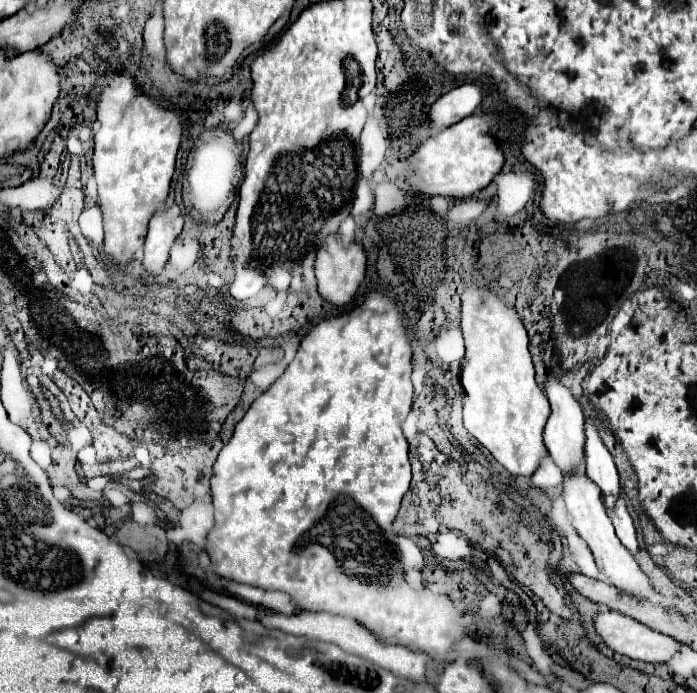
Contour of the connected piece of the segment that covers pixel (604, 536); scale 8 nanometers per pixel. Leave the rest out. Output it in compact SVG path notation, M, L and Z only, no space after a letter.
M574 467L572 473L564 473L562 485L564 485L562 497L564 497L566 509L570 513L572 525L578 531L578 535L588 543L604 581L614 585L614 587L618 587L618 589L622 589L622 591L626 591L626 593L630 593L630 595L642 595L644 587L650 587L648 577L640 571L640 567L634 561L634 557L628 553L628 549L616 537L614 525L612 525L610 517L606 515L606 507L602 503L600 489L586 477L582 467Z

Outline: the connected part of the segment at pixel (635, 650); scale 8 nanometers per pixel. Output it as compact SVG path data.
M604 609L602 613L598 613L594 617L594 625L596 625L598 635L602 635L604 643L610 649L614 649L616 653L626 655L630 659L638 659L638 661L646 661L646 663L666 663L680 651L680 643L676 639L662 635L658 631L652 631L650 627L638 623L636 619L616 613L616 611L610 611L610 609Z

